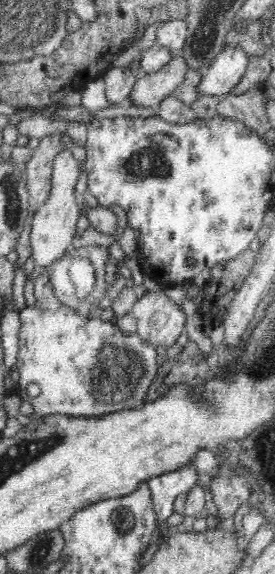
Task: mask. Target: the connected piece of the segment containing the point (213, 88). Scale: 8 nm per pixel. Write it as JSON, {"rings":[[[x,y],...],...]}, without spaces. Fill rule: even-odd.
{"rings":[[[226,45],[221,54],[215,56],[213,62],[202,72],[201,81],[197,86],[199,95],[224,97],[246,71],[249,56],[239,46]]]}

